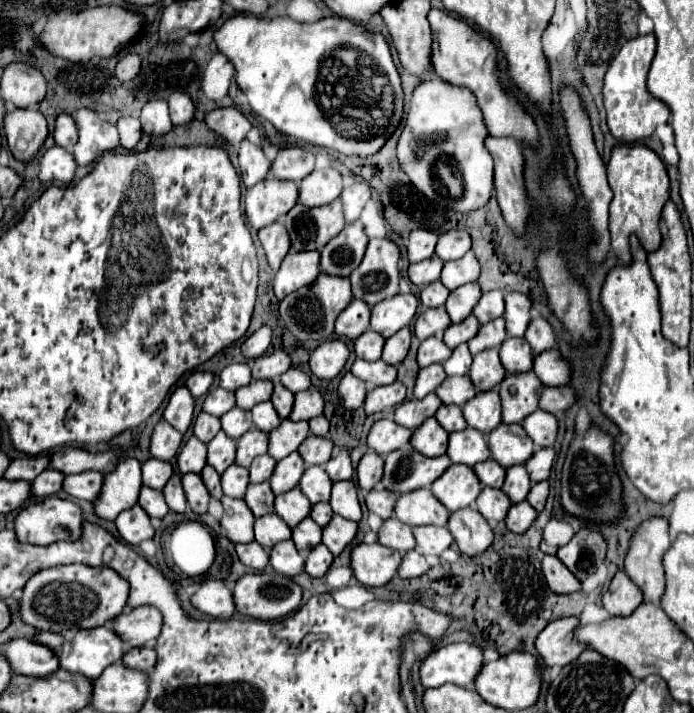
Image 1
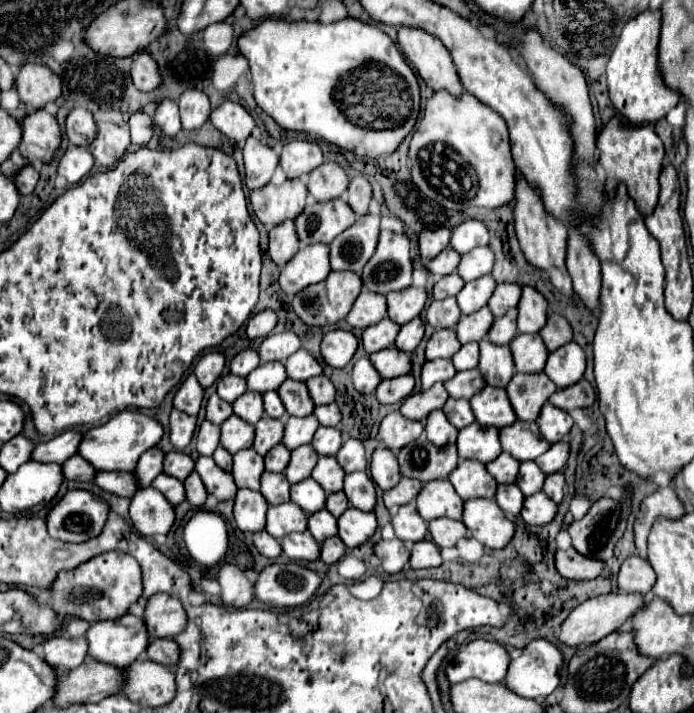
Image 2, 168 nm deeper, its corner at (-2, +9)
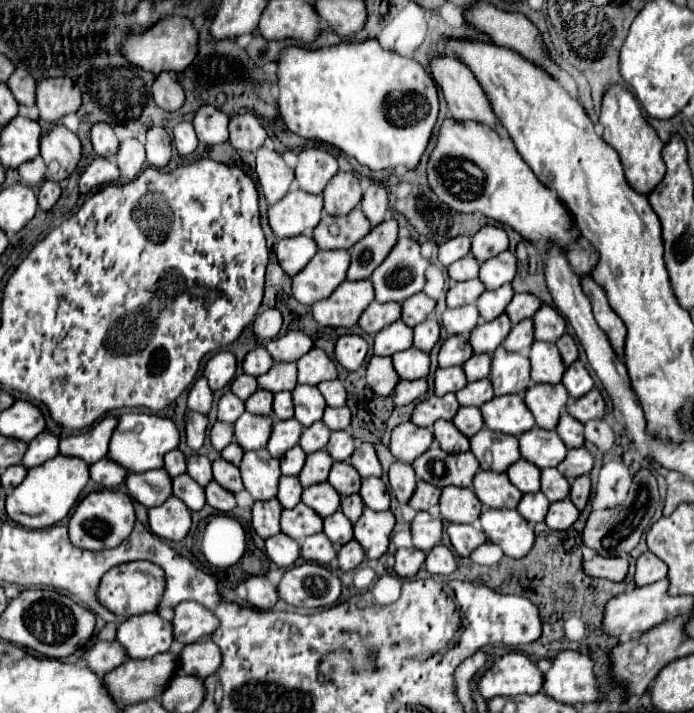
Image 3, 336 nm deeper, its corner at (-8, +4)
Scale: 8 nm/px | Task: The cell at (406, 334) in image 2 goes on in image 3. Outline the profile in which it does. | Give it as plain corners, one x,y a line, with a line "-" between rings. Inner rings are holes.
427,319
423,323
419,323
413,335
413,347
429,353
433,349
433,345
439,341
439,323
435,319

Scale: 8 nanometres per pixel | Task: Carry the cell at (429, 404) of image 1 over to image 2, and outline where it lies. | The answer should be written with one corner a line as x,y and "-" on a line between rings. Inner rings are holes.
435,384
431,390
417,392
417,394
411,394
409,398
405,398
401,404
401,414
409,420
425,422
433,410
441,410
445,406
447,398
449,398
449,394
447,394
445,386

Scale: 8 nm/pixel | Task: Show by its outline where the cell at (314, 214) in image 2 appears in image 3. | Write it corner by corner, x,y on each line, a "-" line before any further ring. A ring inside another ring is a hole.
355,207
349,215
333,217
323,215
321,223
313,231
313,239
319,249
351,249
371,229
363,211

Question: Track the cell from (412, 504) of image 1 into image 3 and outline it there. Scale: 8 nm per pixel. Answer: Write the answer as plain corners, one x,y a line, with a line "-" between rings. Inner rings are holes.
445,487
439,507
449,523
475,523
481,513
481,501
469,487

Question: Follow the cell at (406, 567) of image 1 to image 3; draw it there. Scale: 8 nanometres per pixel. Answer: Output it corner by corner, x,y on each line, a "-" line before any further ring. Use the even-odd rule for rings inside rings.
437,545
437,547
433,547
433,551
427,553
425,569
431,575
451,575
457,569
457,561
445,545

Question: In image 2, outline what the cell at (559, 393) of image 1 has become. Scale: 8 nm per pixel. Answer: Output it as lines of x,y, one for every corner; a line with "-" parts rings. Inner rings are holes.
579,380
577,384
557,390
549,402
561,410
573,410
573,408
589,408
595,402
595,390
587,380

